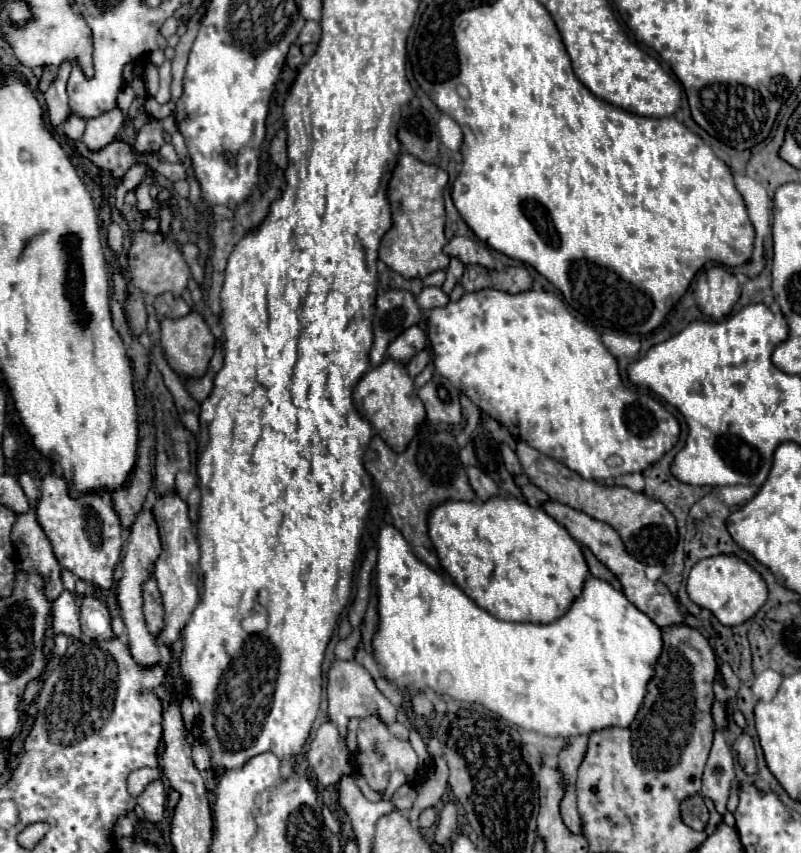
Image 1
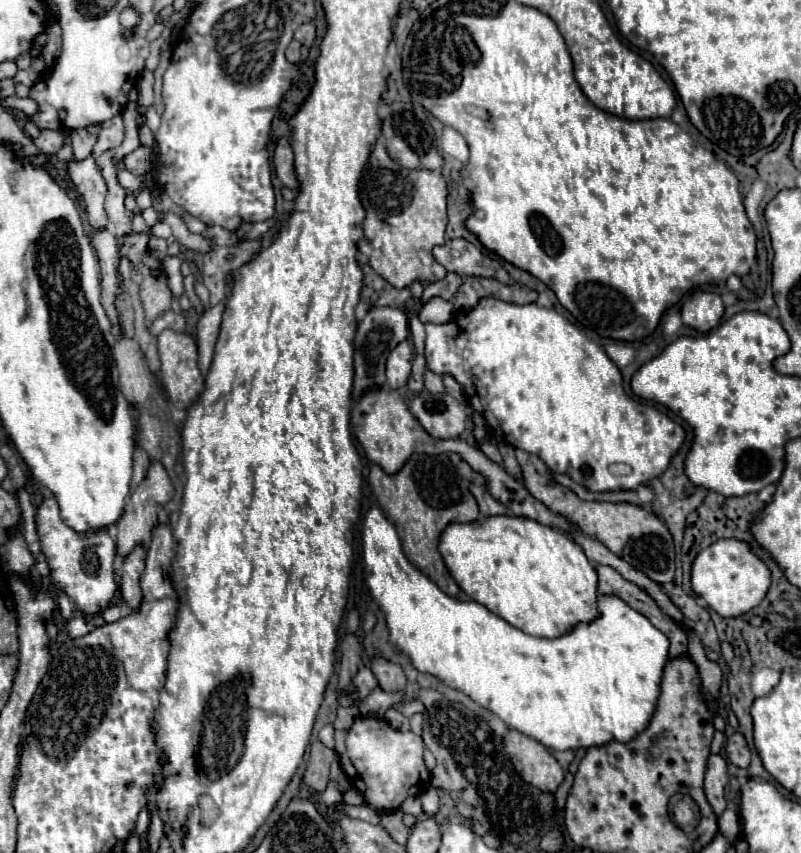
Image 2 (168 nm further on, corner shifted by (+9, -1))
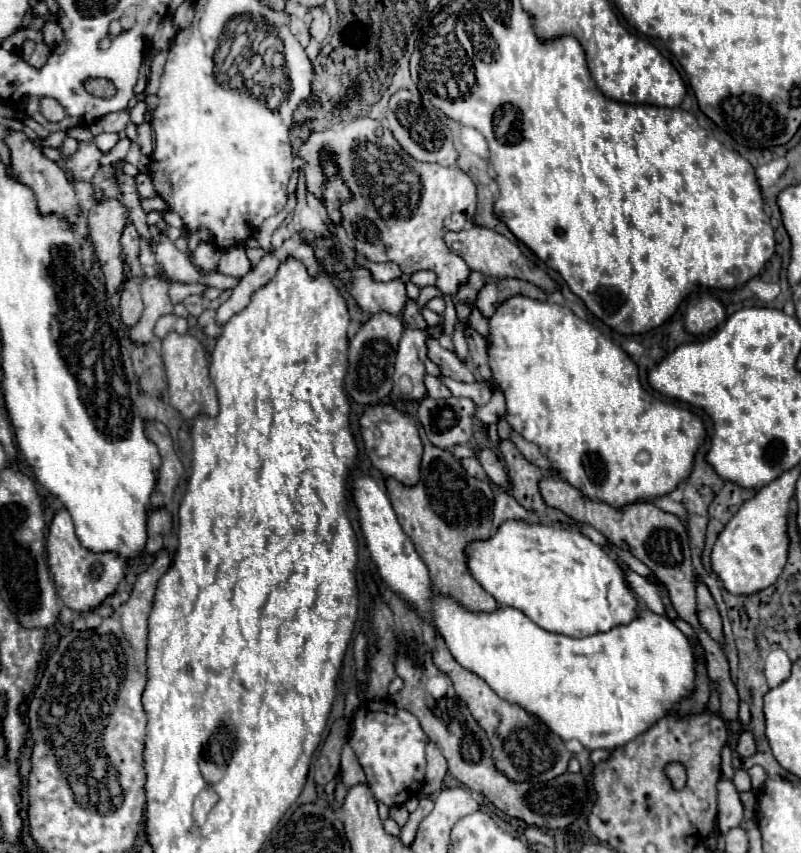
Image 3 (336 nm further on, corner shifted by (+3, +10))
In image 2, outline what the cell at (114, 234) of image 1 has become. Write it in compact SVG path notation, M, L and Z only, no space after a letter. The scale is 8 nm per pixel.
M93 157L69 163L67 171L69 171L73 185L77 187L77 191L85 199L87 219L89 219L91 227L95 227L97 231L105 229L107 215L105 215L105 209L103 209L103 201L105 201L107 185L105 185L105 179L101 177L101 173L97 171Z

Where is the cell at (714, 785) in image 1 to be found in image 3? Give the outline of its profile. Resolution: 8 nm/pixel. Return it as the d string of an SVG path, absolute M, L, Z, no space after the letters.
M725 776L717 784L717 806L719 806L719 830L725 834L727 830L739 826L743 822L743 804L739 800L739 792L735 790L733 782L729 782Z

